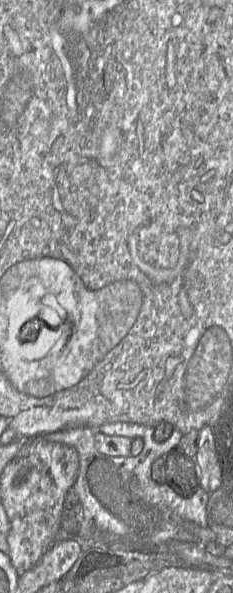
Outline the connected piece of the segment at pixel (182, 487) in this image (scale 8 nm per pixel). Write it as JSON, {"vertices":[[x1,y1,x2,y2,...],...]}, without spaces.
{"vertices":[[179,449,166,455,166,483,179,495,191,497,199,488,195,459,185,456]]}

